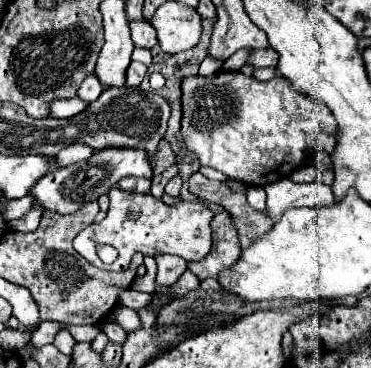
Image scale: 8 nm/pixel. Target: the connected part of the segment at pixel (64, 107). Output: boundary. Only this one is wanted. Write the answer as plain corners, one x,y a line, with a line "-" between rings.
72,97
72,99
58,99
50,105
50,115
52,117
62,117
62,119
70,119
78,113
82,113
88,107
88,103
84,103
80,97

